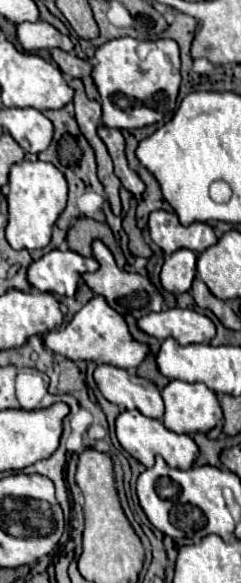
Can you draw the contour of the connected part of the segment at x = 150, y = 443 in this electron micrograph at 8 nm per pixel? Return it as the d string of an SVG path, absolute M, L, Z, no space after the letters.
M124 410L116 418L116 436L118 436L118 442L122 444L122 448L126 452L130 452L146 468L150 468L154 464L156 456L162 456L166 460L166 464L170 464L170 468L180 468L180 470L188 470L194 464L194 460L198 458L198 446L188 434L170 432L160 420L152 420L144 414L140 414L138 410Z

